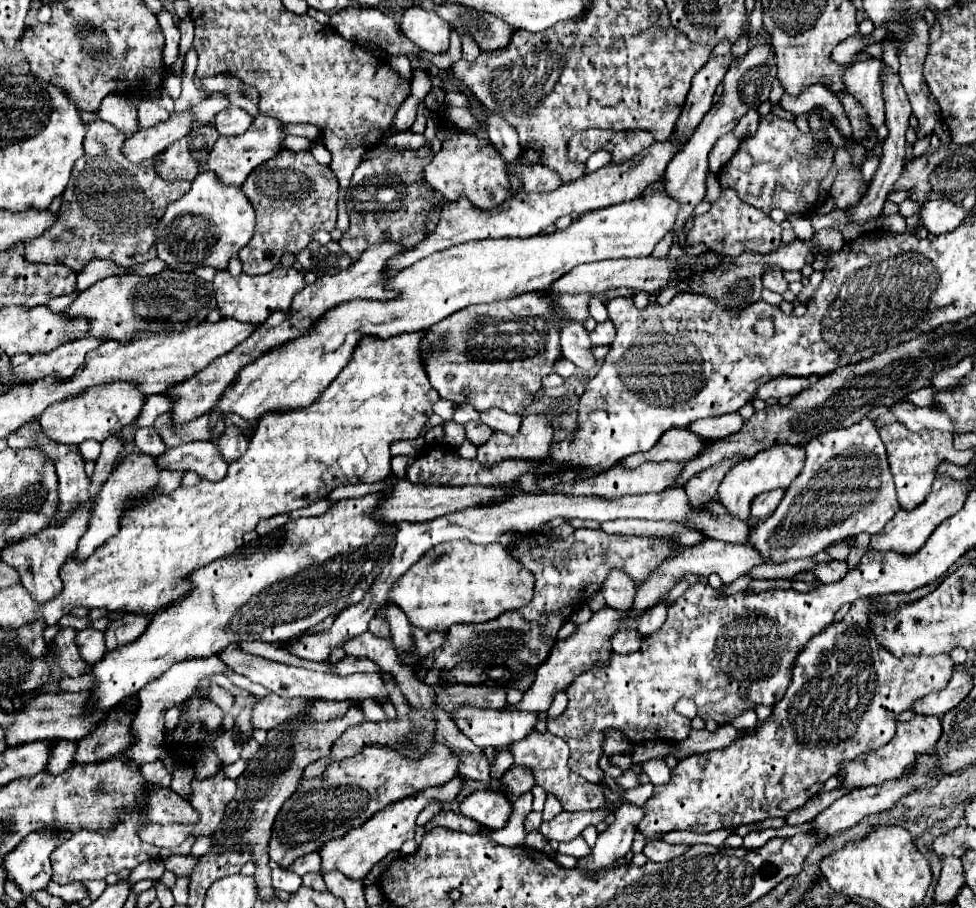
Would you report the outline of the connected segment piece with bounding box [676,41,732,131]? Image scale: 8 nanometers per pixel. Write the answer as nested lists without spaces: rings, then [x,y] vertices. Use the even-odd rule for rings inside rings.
[[[722,41],[714,47],[710,61],[694,75],[692,89],[688,93],[682,115],[676,123],[676,131],[694,131],[712,107],[712,97],[716,87],[722,83],[728,67],[732,63],[732,43]]]

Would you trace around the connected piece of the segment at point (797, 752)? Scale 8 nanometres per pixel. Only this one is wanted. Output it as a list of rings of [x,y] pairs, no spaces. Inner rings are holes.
[[[879,597],[856,600],[841,621],[826,626],[804,647],[792,667],[792,683],[784,699],[776,703],[768,721],[760,723],[750,735],[736,739],[726,749],[680,759],[672,771],[672,781],[664,787],[654,787],[652,797],[644,803],[644,819],[638,823],[638,831],[646,839],[652,839],[670,831],[708,833],[722,827],[764,821],[768,817],[786,817],[812,799],[844,759],[856,759],[856,755],[866,755],[872,747],[888,743],[896,733],[898,713],[910,709],[916,699],[944,689],[952,677],[954,663],[948,655],[898,659],[890,651],[884,651],[884,647],[872,639],[872,631],[864,631],[868,627],[868,611],[878,611],[878,602]]]

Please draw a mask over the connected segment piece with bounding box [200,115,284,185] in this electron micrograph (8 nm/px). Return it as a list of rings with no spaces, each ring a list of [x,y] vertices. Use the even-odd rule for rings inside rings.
[[[258,115],[258,117],[254,117],[254,121],[246,133],[236,135],[236,137],[220,137],[216,141],[214,149],[210,151],[208,163],[204,163],[200,169],[216,171],[216,175],[220,175],[222,183],[242,185],[246,181],[246,177],[252,173],[252,169],[274,159],[282,151],[282,141],[284,141],[284,125],[278,119]]]

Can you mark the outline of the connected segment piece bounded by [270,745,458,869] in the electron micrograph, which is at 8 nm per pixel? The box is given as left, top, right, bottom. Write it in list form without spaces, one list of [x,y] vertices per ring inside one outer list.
[[[382,745],[366,747],[360,755],[354,755],[352,759],[342,759],[340,763],[332,763],[332,767],[328,767],[328,771],[324,771],[322,777],[304,779],[300,783],[296,793],[282,805],[282,809],[276,815],[276,821],[272,827],[272,839],[270,839],[270,859],[276,861],[282,869],[288,869],[298,857],[318,851],[324,843],[344,837],[350,829],[362,827],[374,813],[382,811],[386,805],[400,801],[404,797],[410,797],[414,793],[420,793],[428,787],[444,785],[456,773],[458,773],[456,757],[444,745],[434,745],[432,751],[426,753],[420,761],[412,761],[410,757]]]

